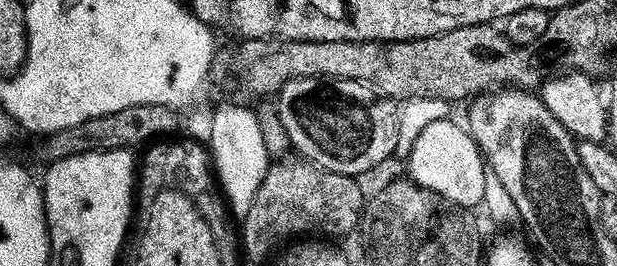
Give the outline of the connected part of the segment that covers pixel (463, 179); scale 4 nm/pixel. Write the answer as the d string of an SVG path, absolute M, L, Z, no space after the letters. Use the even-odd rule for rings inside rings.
M453 119L427 123L423 131L408 146L409 173L408 176L416 185L430 189L452 205L474 207L485 200L485 179L487 162L481 156L481 149L473 142L468 128L459 126Z

